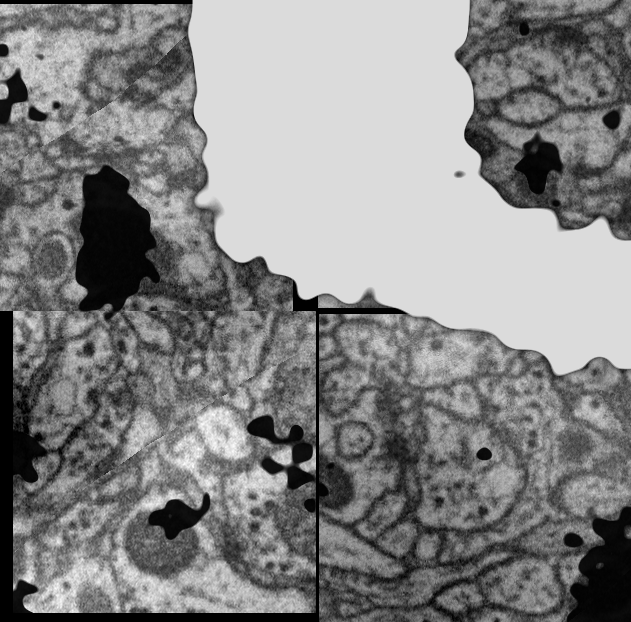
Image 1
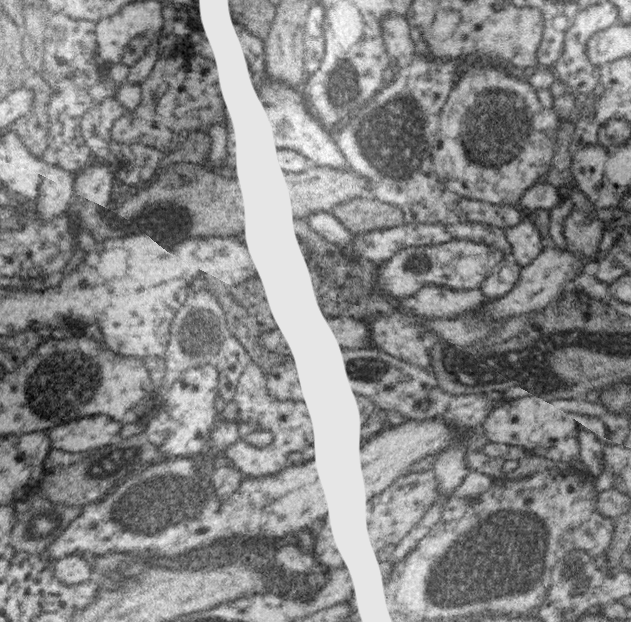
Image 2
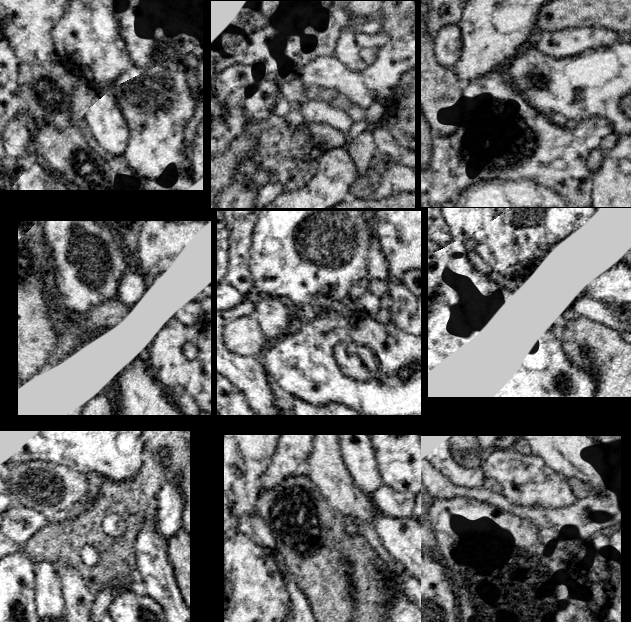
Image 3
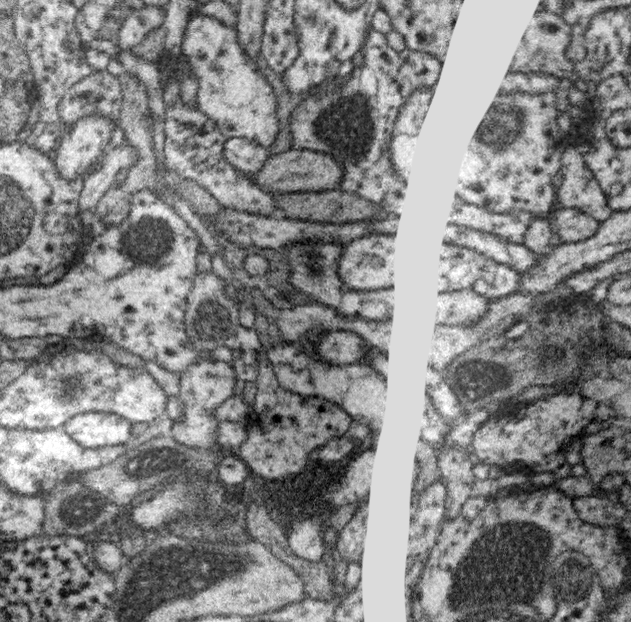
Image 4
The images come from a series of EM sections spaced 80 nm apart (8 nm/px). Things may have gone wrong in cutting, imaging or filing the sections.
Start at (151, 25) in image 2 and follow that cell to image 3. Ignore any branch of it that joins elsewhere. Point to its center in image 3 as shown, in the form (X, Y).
(379, 79)

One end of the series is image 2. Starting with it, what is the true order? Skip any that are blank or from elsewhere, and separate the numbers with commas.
2, 3, 4, 1

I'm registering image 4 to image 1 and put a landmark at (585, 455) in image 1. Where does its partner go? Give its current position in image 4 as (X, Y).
(335, 130)

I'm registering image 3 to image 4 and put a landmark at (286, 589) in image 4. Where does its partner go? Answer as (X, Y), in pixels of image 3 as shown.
(24, 367)

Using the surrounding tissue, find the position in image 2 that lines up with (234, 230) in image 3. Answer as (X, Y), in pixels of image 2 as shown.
(460, 218)

